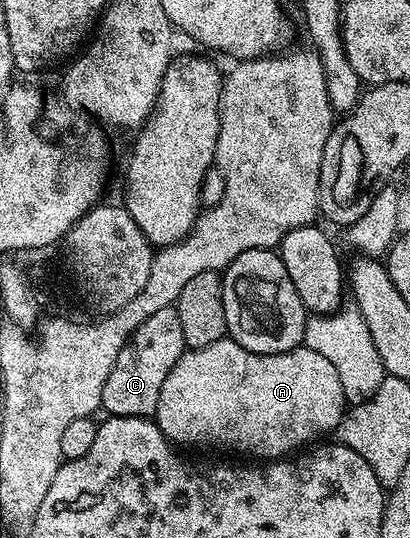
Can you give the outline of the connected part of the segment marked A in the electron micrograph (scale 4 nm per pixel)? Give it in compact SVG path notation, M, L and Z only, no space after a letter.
M225 335L218 343L210 343L210 347L188 349L174 363L166 383L162 383L154 420L162 435L177 447L217 445L220 449L245 453L248 459L284 459L324 439L319 437L327 433L329 436L345 412L338 371L318 351L301 347L285 353L255 353Z

